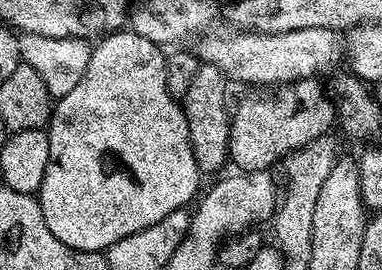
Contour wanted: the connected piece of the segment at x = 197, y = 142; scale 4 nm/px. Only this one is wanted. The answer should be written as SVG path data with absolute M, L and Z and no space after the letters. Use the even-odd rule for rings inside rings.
M199 64L196 79L192 79L192 87L184 95L184 112L188 123L190 142L194 158L198 163L199 174L214 173L222 164L227 164L230 155L230 126L232 120L232 105L226 102L226 83L228 77L218 65Z

